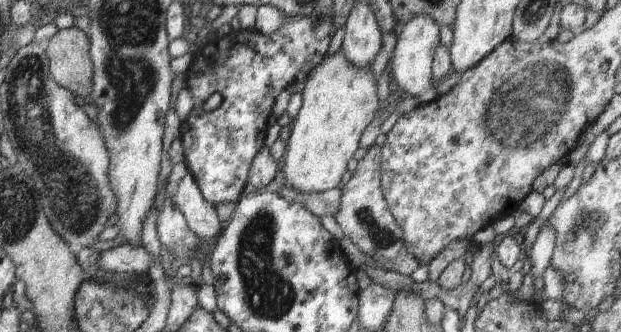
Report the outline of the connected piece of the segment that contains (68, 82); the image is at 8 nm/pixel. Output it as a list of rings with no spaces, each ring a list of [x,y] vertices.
[[[76,27],[58,30],[43,47],[52,79],[74,96],[90,96],[92,61],[87,34]]]

